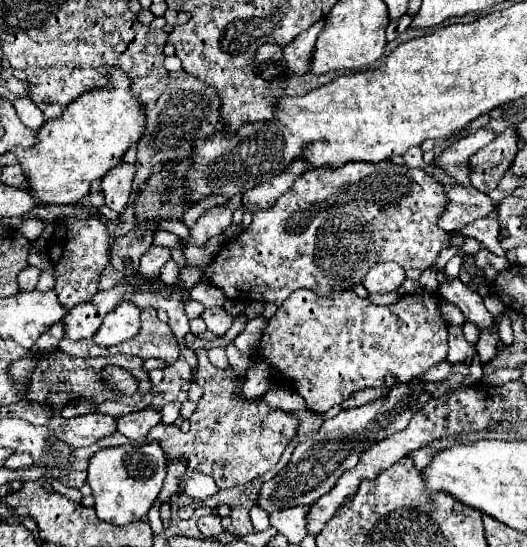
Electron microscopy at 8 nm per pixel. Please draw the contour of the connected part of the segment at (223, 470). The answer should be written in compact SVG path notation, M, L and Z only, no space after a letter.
M203 349L197 351L199 369L195 381L203 387L203 397L191 415L189 433L181 433L173 425L159 425L149 431L151 435L139 445L159 441L165 451L167 461L185 459L189 469L197 469L205 475L211 475L219 489L229 489L253 481L255 477L267 473L279 459L291 439L297 435L299 419L293 413L287 413L285 419L265 419L271 413L271 407L263 401L245 401L239 403L235 397L243 397L243 379L231 367L215 369L215 365L203 355Z

